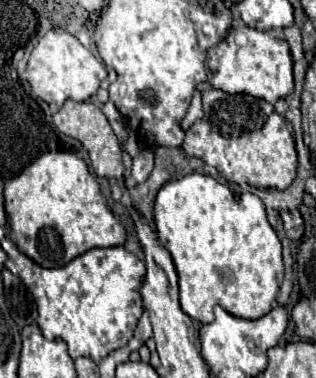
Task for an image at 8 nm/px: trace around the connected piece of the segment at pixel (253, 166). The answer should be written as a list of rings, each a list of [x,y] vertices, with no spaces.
[[[219,89],[203,91],[203,119],[195,121],[183,141],[183,149],[187,155],[213,165],[229,183],[251,185],[257,189],[287,189],[297,173],[297,151],[295,141],[287,129],[287,121],[275,113],[273,105],[251,95],[229,95]]]

